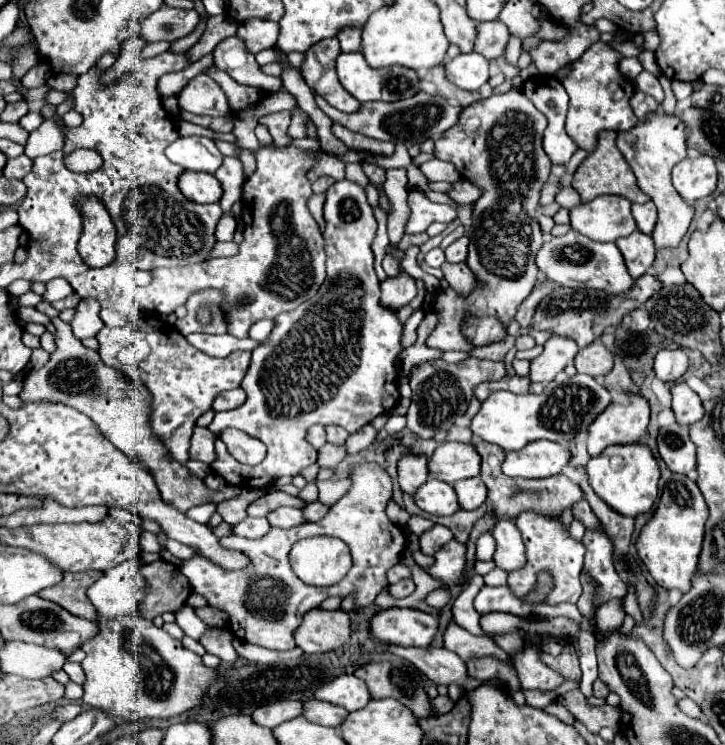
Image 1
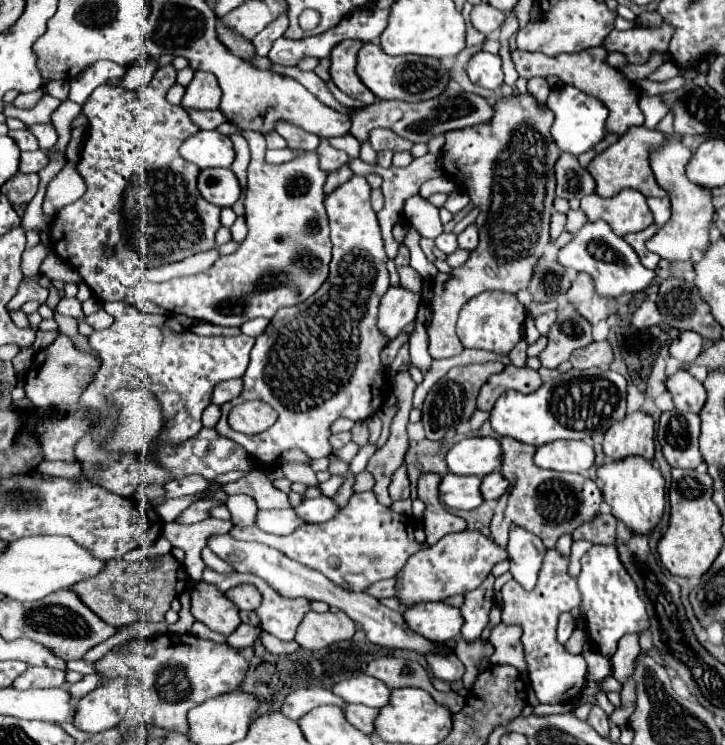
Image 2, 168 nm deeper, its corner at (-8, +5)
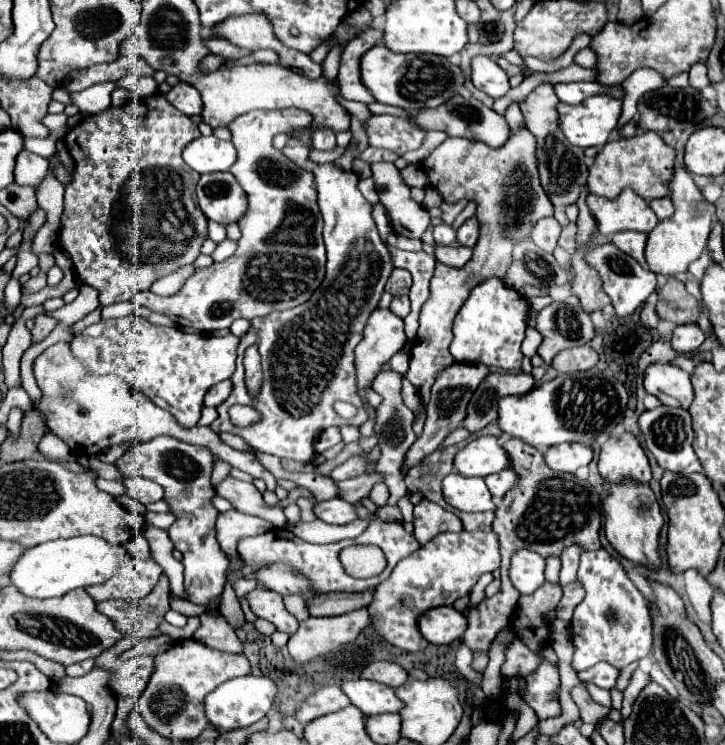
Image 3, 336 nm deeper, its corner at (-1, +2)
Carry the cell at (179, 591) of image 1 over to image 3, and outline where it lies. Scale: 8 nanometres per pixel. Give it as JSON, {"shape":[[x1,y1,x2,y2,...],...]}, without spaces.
{"shape":[[163,576,159,586,155,586,145,600,109,600,107,604,97,604,97,608,109,616,121,632,139,634,139,638,155,638,161,634,159,624,169,610,169,592,169,580]]}

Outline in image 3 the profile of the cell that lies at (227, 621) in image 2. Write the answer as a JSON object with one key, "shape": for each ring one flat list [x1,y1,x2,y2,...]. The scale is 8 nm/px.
{"shape":[[157,436,149,442,133,446,115,462,123,476,139,472,165,488,163,500,169,504,169,512,177,516,169,528,169,538,183,554,181,562,185,566,185,588,189,592,189,600,195,604,207,604,209,600,221,596,227,578,227,556,215,538,215,520,219,512,211,504,211,498,215,496,215,488,211,484,213,460,215,456,207,452,207,448,197,448,171,436]]}

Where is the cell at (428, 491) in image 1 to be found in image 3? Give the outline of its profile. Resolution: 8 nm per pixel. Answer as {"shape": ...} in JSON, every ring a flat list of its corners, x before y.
{"shape":[[451,472,443,480,445,502,463,512,483,512,495,510,491,492,483,478,467,478,457,472]]}

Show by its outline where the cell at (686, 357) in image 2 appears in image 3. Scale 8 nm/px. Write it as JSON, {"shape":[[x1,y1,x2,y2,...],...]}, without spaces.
{"shape":[[681,324,673,330,673,348,677,352,693,352,697,350,705,340,705,332,699,328,699,324]]}

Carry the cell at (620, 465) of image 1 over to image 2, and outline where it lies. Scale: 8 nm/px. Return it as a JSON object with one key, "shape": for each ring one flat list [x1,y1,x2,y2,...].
{"shape":[[630,455,622,461,604,463,598,467,598,479,604,483,602,495,612,507,612,515,620,519,630,531,648,535,658,523,664,513,664,477,660,469,654,465,652,459,642,455]]}

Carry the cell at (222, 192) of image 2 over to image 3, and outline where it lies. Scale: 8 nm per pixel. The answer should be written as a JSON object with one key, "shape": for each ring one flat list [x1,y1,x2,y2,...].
{"shape":[[231,172,203,174,197,198,203,214,223,226,239,222,247,212,247,194]]}

